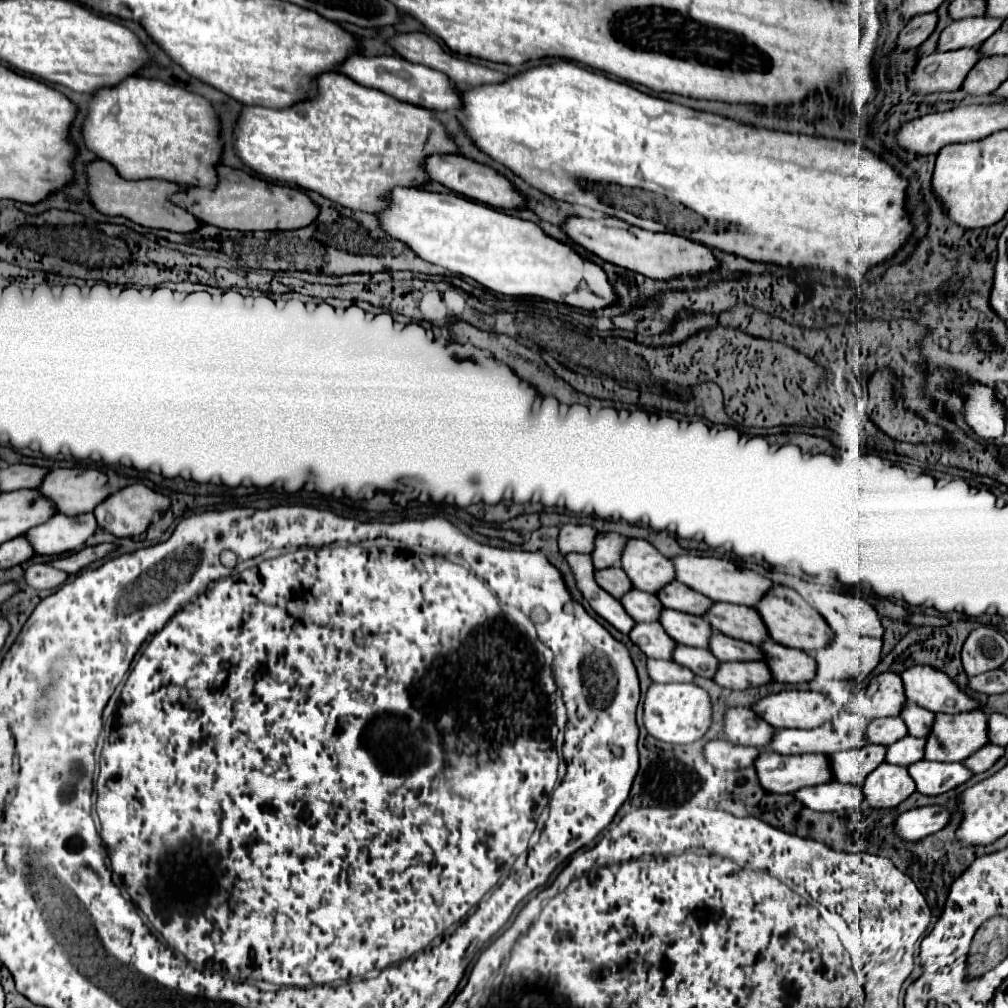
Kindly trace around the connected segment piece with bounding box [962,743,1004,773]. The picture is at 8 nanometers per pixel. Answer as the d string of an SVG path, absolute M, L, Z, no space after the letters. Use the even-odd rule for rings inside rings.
M984 745L980 751L976 751L972 757L968 757L966 763L974 773L984 773L988 771L1000 757L1004 755L1004 747L998 747L998 745Z

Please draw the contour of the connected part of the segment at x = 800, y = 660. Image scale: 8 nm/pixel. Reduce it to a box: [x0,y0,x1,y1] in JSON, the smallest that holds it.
[762,639,816,683]

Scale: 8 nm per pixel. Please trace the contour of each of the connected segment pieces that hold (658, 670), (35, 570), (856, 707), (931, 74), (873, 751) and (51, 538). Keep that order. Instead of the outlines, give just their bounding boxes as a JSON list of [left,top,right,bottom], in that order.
[[648,659,694,683],[24,563,70,589],[842,673,906,719],[910,47,980,95],[830,745,886,785],[26,513,98,555]]

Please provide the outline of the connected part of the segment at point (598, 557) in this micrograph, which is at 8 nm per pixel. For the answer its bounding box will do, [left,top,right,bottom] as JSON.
[592,533,628,569]

